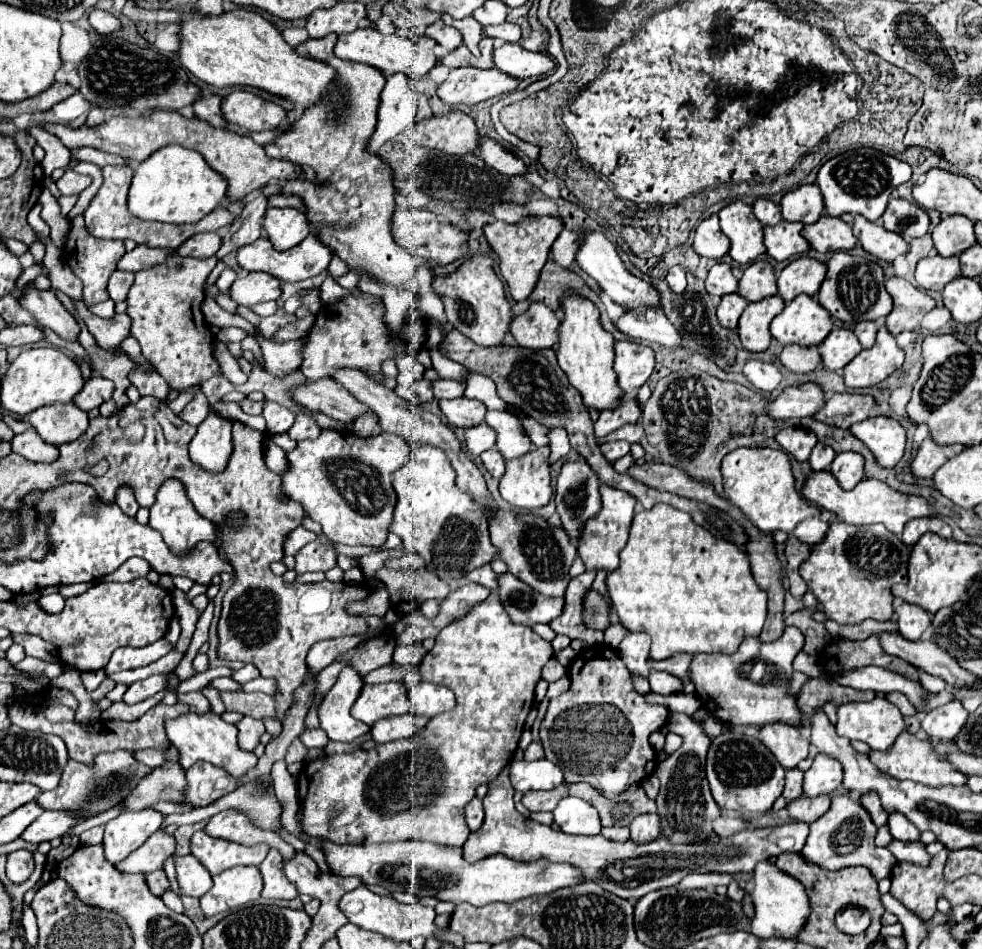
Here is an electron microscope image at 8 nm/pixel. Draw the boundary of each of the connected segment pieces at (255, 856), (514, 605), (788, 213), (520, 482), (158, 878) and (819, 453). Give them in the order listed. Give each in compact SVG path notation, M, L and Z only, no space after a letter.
M198 831L192 835L192 855L204 863L204 867L210 871L210 875L216 875L220 871L226 871L236 866L256 866L260 869L268 845L240 845L232 841L222 841L206 835L204 831Z
M510 573L498 577L498 595L510 619L528 627L536 623L550 623L560 617L564 609L562 597L546 597Z
M800 185L782 197L780 209L786 221L800 221L804 225L816 223L822 217L824 209L822 193L816 185Z
M536 447L534 451L506 461L506 473L500 479L502 497L518 509L540 509L552 499L552 481L548 467L550 447Z
M158 869L150 875L146 875L146 883L148 883L152 895L156 895L156 897L162 897L170 889L170 881L168 881L164 869Z
M818 443L818 445L812 449L812 455L810 455L808 463L810 463L812 471L824 471L824 469L830 467L834 455L836 455L836 453L832 451L832 447L826 447L824 443Z

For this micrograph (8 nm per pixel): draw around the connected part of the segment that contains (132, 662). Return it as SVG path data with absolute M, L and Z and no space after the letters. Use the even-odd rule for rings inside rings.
M160 639L154 645L148 645L142 649L120 647L114 651L110 663L106 665L106 673L116 673L116 671L124 671L124 669L136 669L136 667L150 665L150 663L158 661L160 657L164 657L170 649L172 649L172 645L166 639Z

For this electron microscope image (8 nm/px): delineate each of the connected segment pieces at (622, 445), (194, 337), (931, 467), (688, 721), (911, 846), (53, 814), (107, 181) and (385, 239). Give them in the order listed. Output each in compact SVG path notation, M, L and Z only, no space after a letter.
M612 441L612 443L604 443L600 449L602 449L604 457L610 463L614 463L616 459L624 457L626 453L630 453L630 443L626 443L626 441Z
M170 253L170 257L150 269L138 271L128 291L126 315L132 319L130 335L140 343L142 355L164 377L170 391L184 391L202 385L210 377L222 375L214 359L214 335L208 339L208 323L200 309L204 301L204 281L218 259L194 259Z
M930 437L922 441L922 445L918 447L918 453L914 455L912 463L910 463L910 473L918 479L930 479L934 475L934 471L946 463L950 457L958 455L960 451L964 451L966 447L958 447L958 445L950 445L950 447L938 447L938 443L934 443Z
M670 713L666 729L682 735L684 743L676 753L660 761L654 771L654 775L660 779L660 795L656 803L658 803L658 815L662 819L662 833L670 841L698 841L706 839L708 835L716 835L712 829L712 819L720 817L720 809L712 799L704 773L704 761L706 761L706 751L710 747L710 737L702 731L702 727L696 721L692 721L692 717L684 713Z
M896 839L886 845L886 849L898 861L910 861L910 863L926 865L926 863L930 863L930 855L926 855L926 851L922 851L922 847L924 847L922 843L898 843Z
M44 811L26 831L20 835L26 843L42 843L42 841L52 841L54 837L62 837L68 829L72 829L76 823L70 819L70 815L62 815L60 811Z
M110 165L104 167L104 183L96 197L92 199L90 207L84 211L86 217L86 229L98 237L98 239L134 239L138 245L148 245L148 247L162 247L162 249L178 249L190 235L202 233L202 231L216 231L220 227L230 225L236 217L224 209L216 207L208 215L204 215L198 223L188 223L188 225L170 225L170 223L146 223L134 215L130 215L128 205L126 205L126 193L132 181L132 169L128 165Z
M338 59L338 63L344 65L342 69L338 67L338 83L344 85L348 101L346 113L338 119L330 119L324 105L312 107L304 111L302 119L294 123L292 129L284 131L282 137L264 149L274 159L310 165L316 171L316 187L306 179L292 179L284 185L284 193L304 199L310 225L324 225L320 239L332 247L348 267L360 269L382 283L400 285L416 297L418 285L414 283L414 273L418 261L404 247L396 247L390 233L390 215L394 213L392 171L378 155L366 153L366 143L376 127L380 93L386 79L382 79L374 67L362 67L362 63L346 63L342 59Z

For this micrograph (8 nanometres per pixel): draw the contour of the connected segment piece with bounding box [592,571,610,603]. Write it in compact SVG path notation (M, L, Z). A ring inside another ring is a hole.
M598 571L598 573L596 573L596 579L594 579L592 589L598 591L598 595L602 595L602 599L606 599L606 603L610 603L608 589L606 589L606 571Z

